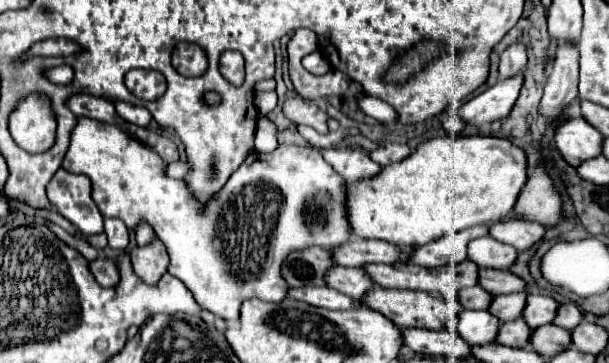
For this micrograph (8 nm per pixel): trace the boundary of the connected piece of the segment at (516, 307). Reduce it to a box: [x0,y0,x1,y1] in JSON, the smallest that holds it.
[490,292,526,322]

